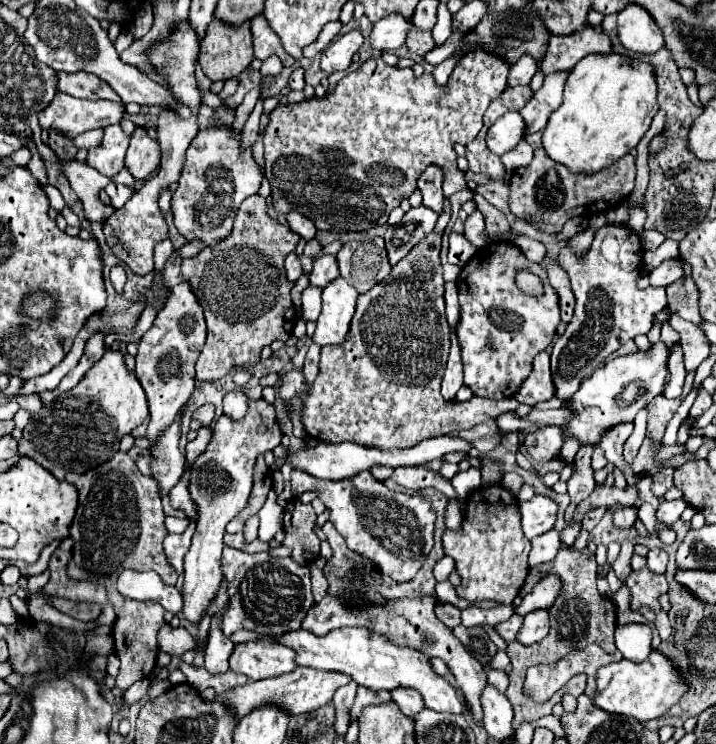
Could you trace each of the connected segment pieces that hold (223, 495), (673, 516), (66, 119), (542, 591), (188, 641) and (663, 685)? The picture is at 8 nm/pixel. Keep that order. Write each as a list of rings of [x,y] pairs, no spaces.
[[[259,399],[249,401],[249,411],[243,419],[233,421],[229,417],[219,417],[211,443],[205,453],[197,457],[197,461],[189,469],[189,495],[197,507],[197,529],[191,541],[191,547],[185,555],[185,587],[183,587],[183,613],[191,623],[201,621],[207,605],[215,597],[219,583],[223,579],[221,573],[221,551],[223,551],[223,535],[225,525],[245,509],[251,487],[253,487],[253,465],[257,455],[275,449],[281,443],[281,429],[275,419],[273,405]]]
[[[685,499],[663,501],[663,503],[659,505],[659,509],[657,509],[657,519],[663,521],[665,525],[673,525],[673,523],[681,517],[681,513],[685,511],[685,507],[687,507]]]
[[[55,95],[45,111],[39,115],[43,129],[55,129],[67,137],[77,137],[89,129],[121,123],[125,107],[113,107],[109,101],[75,101],[73,97]]]
[[[547,575],[543,577],[529,595],[523,597],[523,603],[515,609],[515,613],[519,615],[527,615],[529,611],[535,611],[535,609],[549,609],[549,605],[555,603],[555,599],[559,597],[563,589],[563,583],[557,575]]]
[[[169,625],[161,627],[157,641],[159,641],[159,649],[169,655],[183,655],[185,651],[195,647],[195,639],[183,627],[177,629],[171,629]]]
[[[651,651],[651,655],[643,663],[633,661],[619,661],[597,671],[597,693],[593,703],[609,713],[627,715],[641,723],[663,717],[681,697],[689,691],[689,683],[683,675],[683,669],[659,651]]]

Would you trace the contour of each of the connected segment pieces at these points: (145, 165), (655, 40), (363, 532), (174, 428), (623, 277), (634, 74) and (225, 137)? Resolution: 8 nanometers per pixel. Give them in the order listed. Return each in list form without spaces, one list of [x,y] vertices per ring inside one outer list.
[[[137,127],[131,135],[131,143],[125,157],[125,167],[131,171],[135,179],[149,177],[161,161],[161,149],[159,141],[155,137],[149,137],[147,129]]]
[[[637,3],[627,5],[619,15],[619,41],[625,45],[625,49],[635,53],[655,53],[663,47],[665,39],[661,35],[661,29],[657,27],[655,19],[649,17],[649,11]]]
[[[361,471],[341,481],[315,479],[313,489],[319,493],[325,507],[331,509],[329,521],[343,535],[349,549],[377,563],[383,575],[389,575],[399,583],[415,579],[427,553],[433,549],[435,513],[429,501],[417,495],[393,493],[381,481],[373,479],[369,471]]]
[[[179,417],[163,433],[163,437],[157,441],[157,447],[151,453],[151,457],[153,457],[151,471],[153,471],[153,477],[159,481],[159,485],[163,489],[161,495],[167,495],[183,473],[183,461],[185,459],[179,453],[177,443],[179,443]]]
[[[605,225],[595,233],[593,245],[583,255],[577,255],[569,243],[559,251],[559,263],[569,273],[571,289],[575,293],[575,315],[567,325],[567,331],[553,345],[551,369],[557,385],[557,397],[571,397],[583,379],[587,379],[595,367],[615,353],[623,343],[639,333],[651,329],[653,315],[667,305],[665,287],[637,287],[643,261],[641,239],[629,227]]]
[[[619,53],[589,55],[583,57],[567,77],[563,103],[555,113],[551,113],[543,131],[543,147],[549,157],[553,157],[557,163],[565,163],[567,169],[573,169],[575,173],[595,173],[609,167],[623,155],[635,151],[643,135],[649,131],[657,111],[657,75],[653,73],[651,63]]]
[[[219,125],[219,127],[209,127],[197,133],[197,137],[191,141],[189,151],[187,151],[187,161],[181,173],[181,179],[177,183],[177,189],[173,193],[171,205],[173,205],[173,221],[175,227],[179,229],[179,233],[187,239],[201,239],[207,245],[211,245],[213,241],[225,237],[231,233],[233,229],[233,221],[237,215],[237,209],[241,205],[241,201],[245,201],[247,197],[251,197],[253,193],[259,191],[261,185],[261,169],[259,165],[253,161],[251,157],[251,149],[241,151],[241,143],[239,143],[239,135],[233,135],[229,127]]]

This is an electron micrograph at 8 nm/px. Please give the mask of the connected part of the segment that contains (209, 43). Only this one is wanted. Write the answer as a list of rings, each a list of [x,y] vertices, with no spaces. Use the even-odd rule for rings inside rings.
[[[213,17],[205,41],[201,41],[201,51],[199,51],[199,65],[203,73],[211,81],[227,81],[231,77],[241,75],[253,61],[253,37],[249,29],[249,21],[243,25],[231,25],[221,21],[219,17]]]

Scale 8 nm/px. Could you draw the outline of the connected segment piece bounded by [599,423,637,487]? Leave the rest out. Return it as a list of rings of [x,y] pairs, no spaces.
[[[621,423],[621,425],[613,425],[613,427],[605,429],[605,433],[601,433],[601,439],[599,439],[599,447],[605,453],[607,461],[611,461],[617,469],[621,469],[625,473],[629,487],[635,485],[637,475],[627,469],[627,463],[621,455],[621,449],[631,433],[633,433],[633,423]]]

